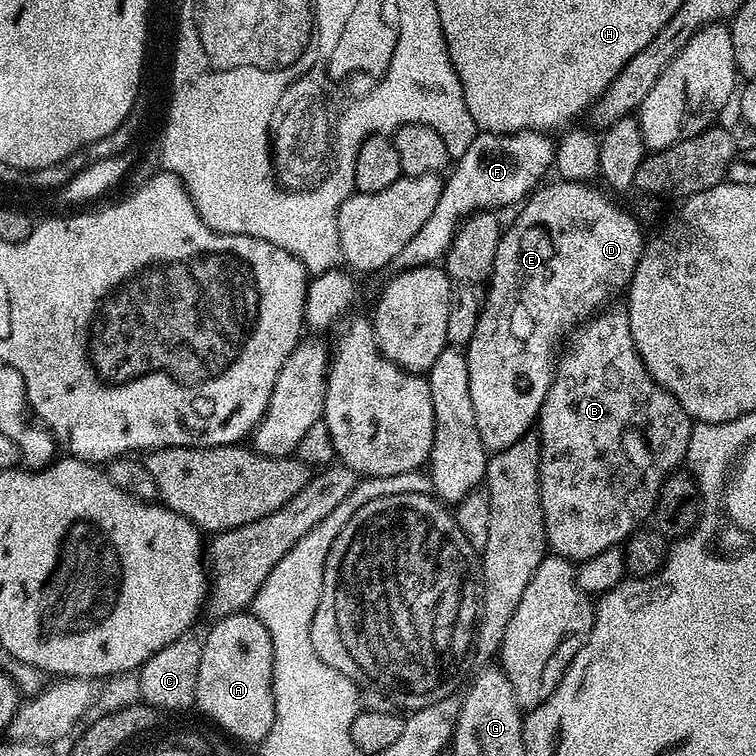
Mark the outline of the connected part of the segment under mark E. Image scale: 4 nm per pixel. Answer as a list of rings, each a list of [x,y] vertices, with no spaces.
[[[563,178],[557,181],[557,184],[545,183],[537,187],[523,201],[516,221],[503,229],[492,263],[492,274],[486,284],[488,297],[483,297],[478,326],[474,326],[474,338],[470,338],[466,346],[470,402],[474,402],[478,434],[489,453],[514,446],[514,442],[522,436],[529,435],[531,428],[528,427],[537,423],[540,407],[552,385],[554,365],[558,360],[556,339],[563,334],[564,328],[575,329],[593,315],[588,288],[578,282],[588,280],[588,272],[579,270],[584,260],[588,260],[588,252],[584,252],[584,248],[588,248],[588,236],[584,236],[584,232],[600,220],[600,212],[604,212],[612,200],[607,195],[603,196],[595,188],[595,183]]]

